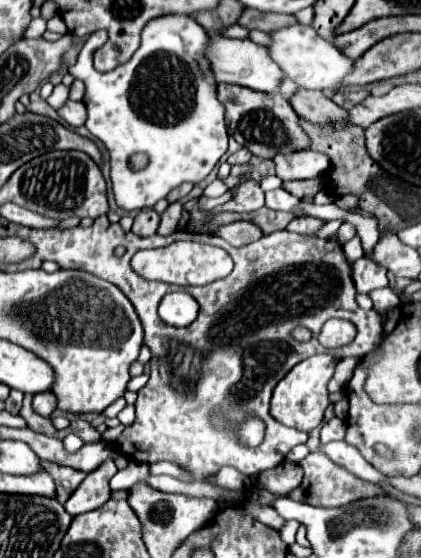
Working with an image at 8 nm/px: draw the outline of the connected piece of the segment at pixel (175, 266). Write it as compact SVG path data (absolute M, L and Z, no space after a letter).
M175 241L161 249L137 251L131 259L131 267L137 275L151 281L163 281L173 285L209 285L229 275L229 271L233 269L233 261L229 253L225 253L225 249L221 247L213 247L197 241Z

